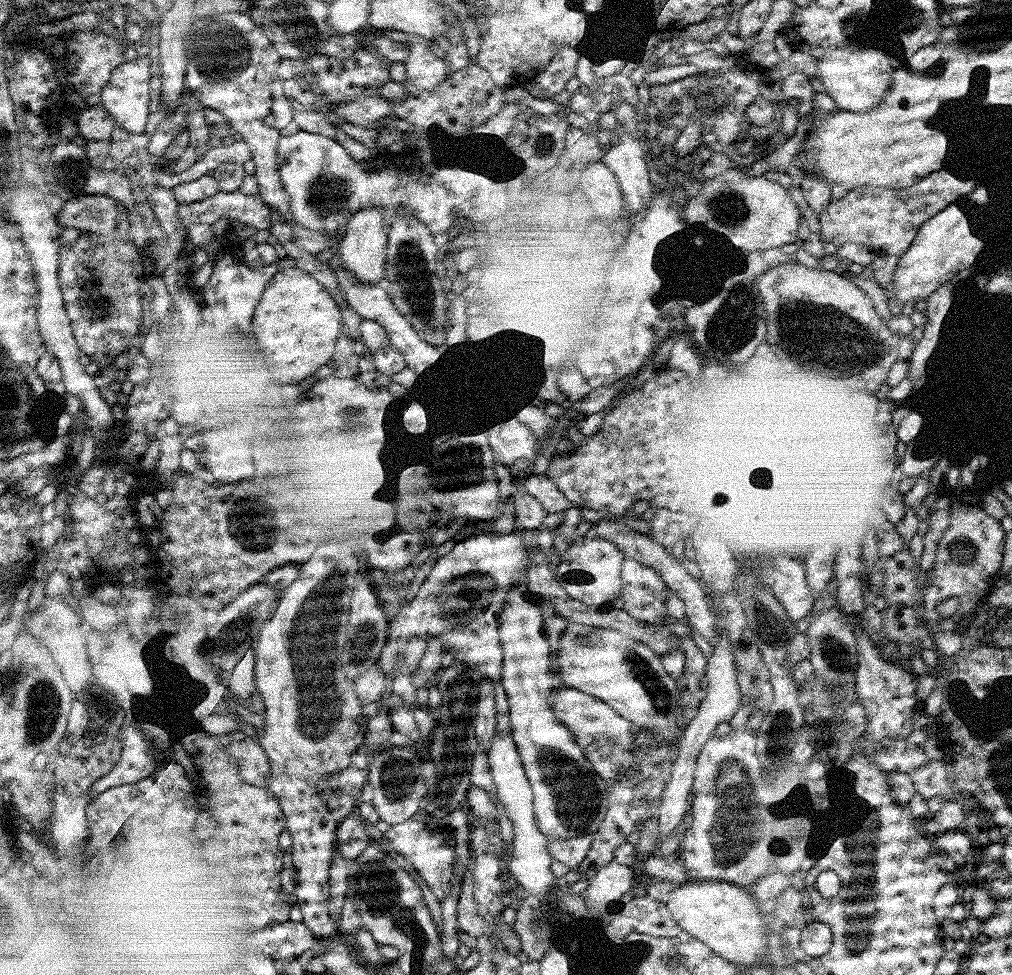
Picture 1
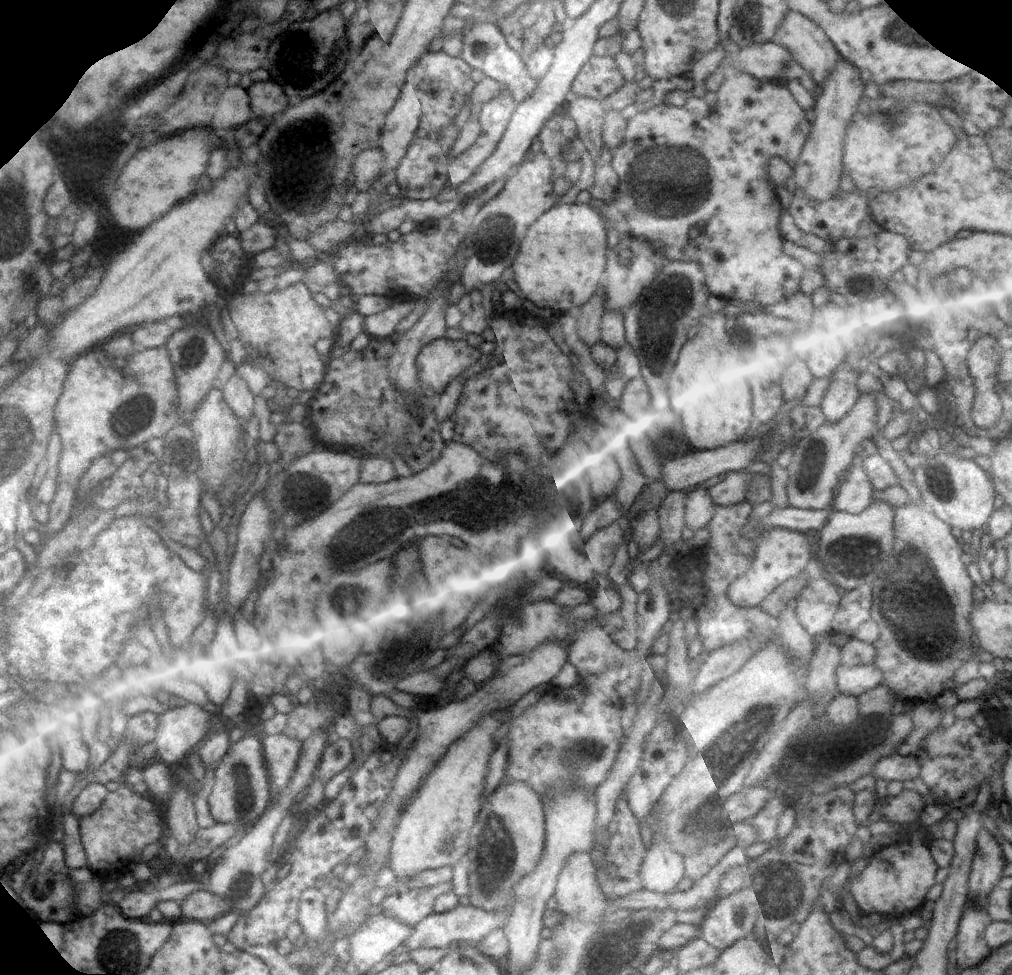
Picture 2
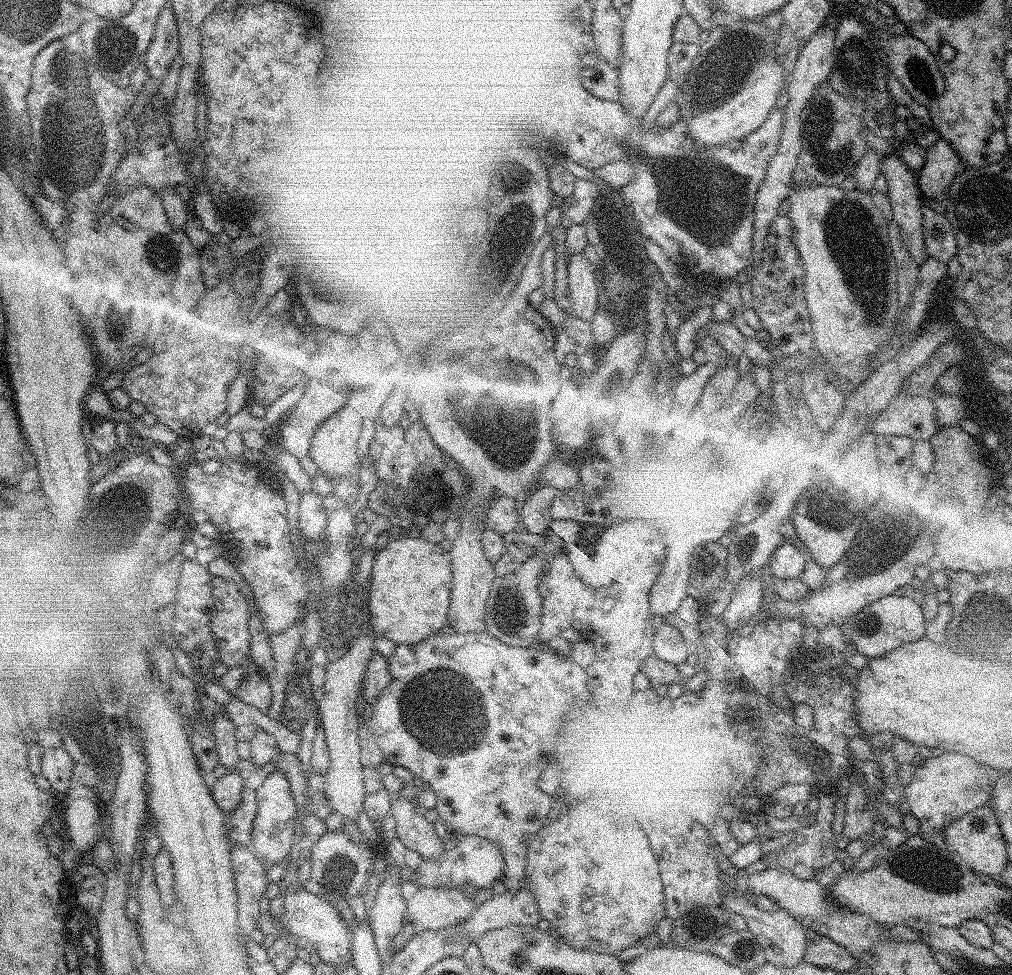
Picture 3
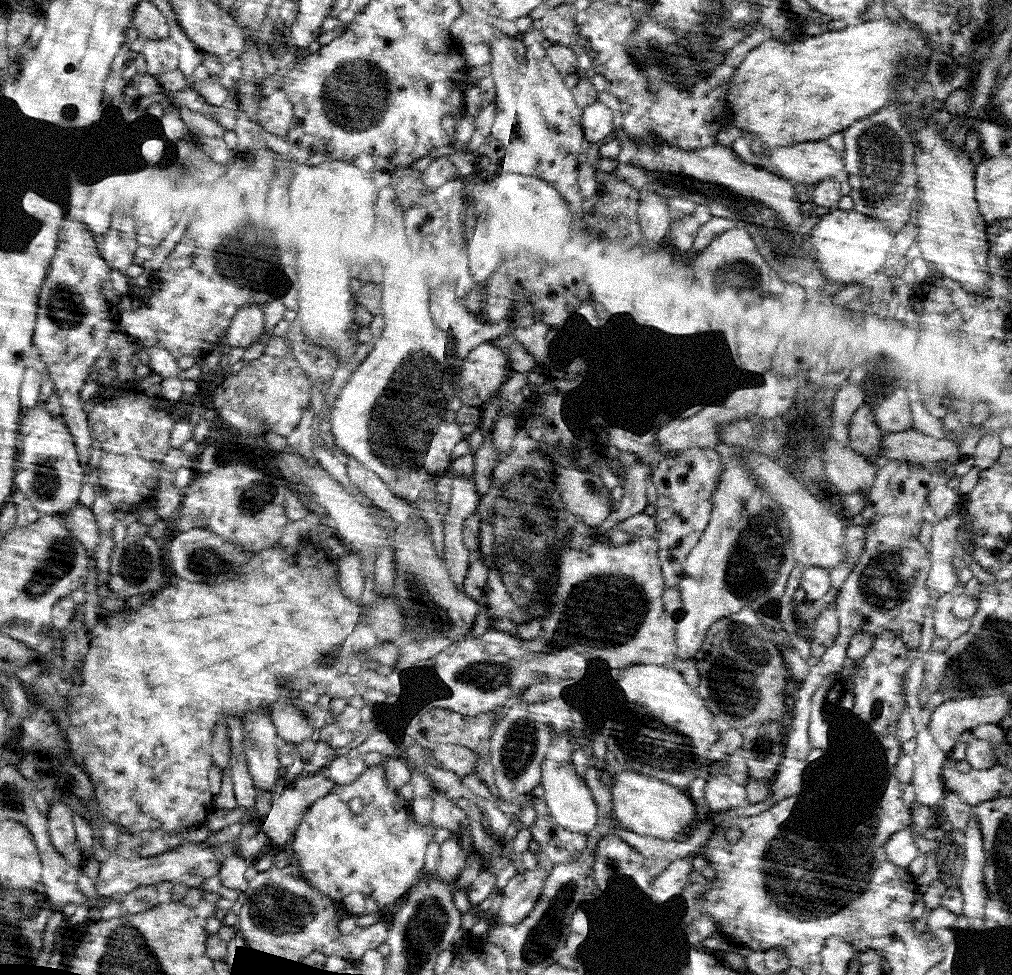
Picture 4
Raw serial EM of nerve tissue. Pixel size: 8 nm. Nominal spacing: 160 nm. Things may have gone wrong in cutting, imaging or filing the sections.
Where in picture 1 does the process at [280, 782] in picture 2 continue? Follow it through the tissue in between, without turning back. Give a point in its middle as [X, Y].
[428, 851]

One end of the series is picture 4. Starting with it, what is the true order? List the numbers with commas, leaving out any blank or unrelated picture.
4, 3, 2, 1

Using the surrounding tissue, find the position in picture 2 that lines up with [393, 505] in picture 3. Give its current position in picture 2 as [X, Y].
[502, 317]

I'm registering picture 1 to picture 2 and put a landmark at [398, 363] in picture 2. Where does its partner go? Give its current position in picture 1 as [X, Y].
[205, 493]

